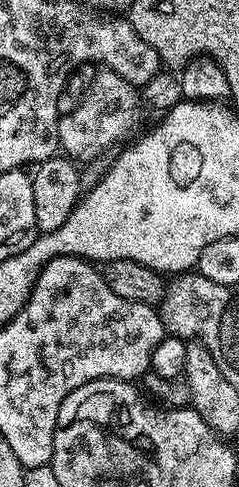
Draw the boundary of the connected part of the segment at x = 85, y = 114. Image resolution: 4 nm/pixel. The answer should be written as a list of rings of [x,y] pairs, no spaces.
[[[106,68],[96,69],[95,78],[87,86],[83,97],[68,114],[59,116],[58,149],[76,163],[86,164],[94,158],[104,157],[110,146],[123,141],[126,143],[143,122],[143,102],[139,94],[140,91],[129,84],[125,76]]]

